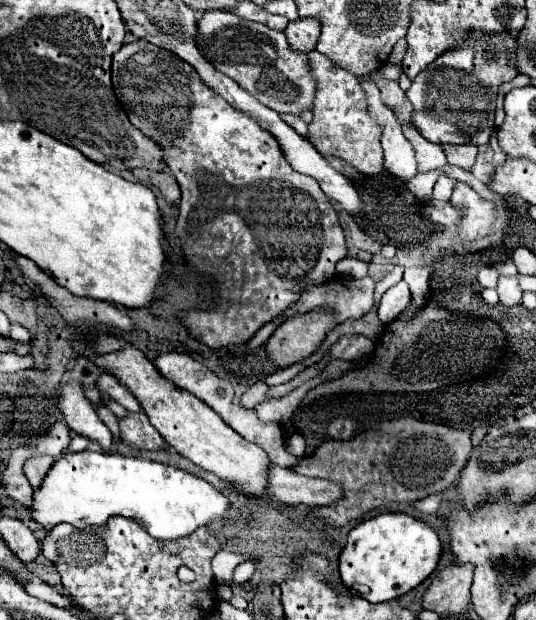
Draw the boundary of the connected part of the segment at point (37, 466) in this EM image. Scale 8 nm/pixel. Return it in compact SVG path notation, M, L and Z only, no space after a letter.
M41 455L41 457L35 457L35 459L29 459L25 465L23 465L23 471L25 471L25 477L29 479L33 491L37 491L45 479L45 475L49 473L49 469L53 467L55 459L49 457L49 455Z

